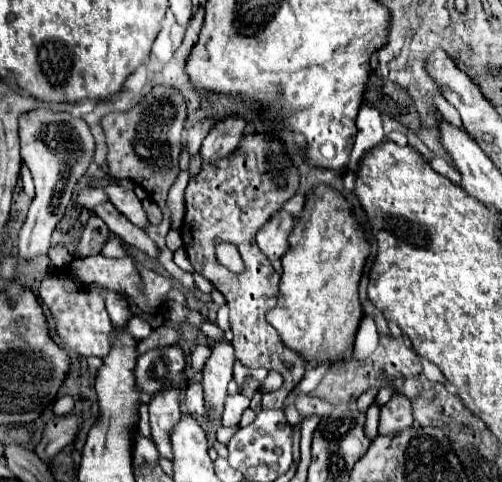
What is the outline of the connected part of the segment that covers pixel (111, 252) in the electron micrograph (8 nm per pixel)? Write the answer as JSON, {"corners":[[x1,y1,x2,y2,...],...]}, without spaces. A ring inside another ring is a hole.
{"corners":[[111,234,109,236,109,242,103,246,103,252,101,254,107,256,107,258,117,258,117,256,127,256,127,250,123,248,121,238,117,238,115,234]]}

